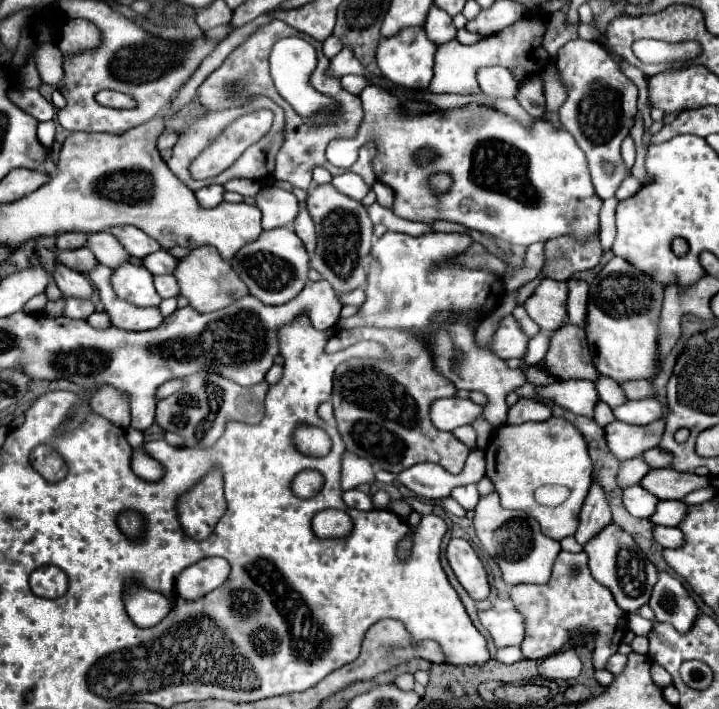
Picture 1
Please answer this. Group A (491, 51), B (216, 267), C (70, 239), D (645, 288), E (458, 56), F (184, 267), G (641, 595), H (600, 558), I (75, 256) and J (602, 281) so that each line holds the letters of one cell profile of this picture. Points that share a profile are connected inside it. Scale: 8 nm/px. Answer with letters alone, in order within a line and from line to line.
A E
B F
C
D J
G H
I

